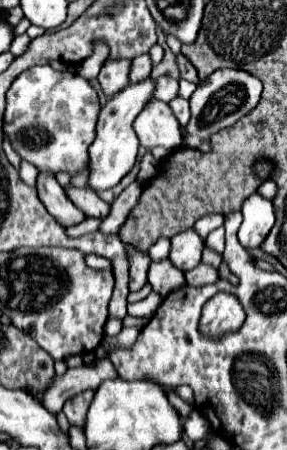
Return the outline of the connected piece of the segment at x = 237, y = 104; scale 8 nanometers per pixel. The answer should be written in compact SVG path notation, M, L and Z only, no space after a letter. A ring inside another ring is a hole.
M223 68L213 72L207 80L201 80L193 96L189 98L189 108L191 108L191 120L185 126L185 136L183 136L183 148L199 150L201 144L209 142L213 134L219 130L225 130L233 126L237 120L241 120L245 114L249 114L259 98L261 98L261 80L251 76L245 70L231 70Z

